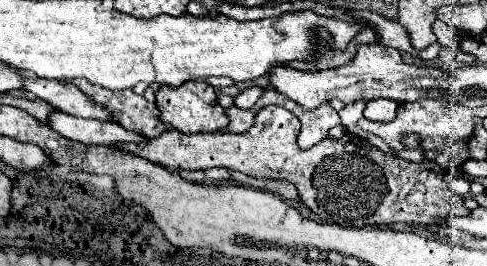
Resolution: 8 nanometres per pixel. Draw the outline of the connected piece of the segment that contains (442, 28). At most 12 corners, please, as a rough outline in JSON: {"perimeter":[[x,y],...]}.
{"perimeter":[[441,20],[433,26],[441,46],[453,46],[461,40],[457,30],[451,30]]}

